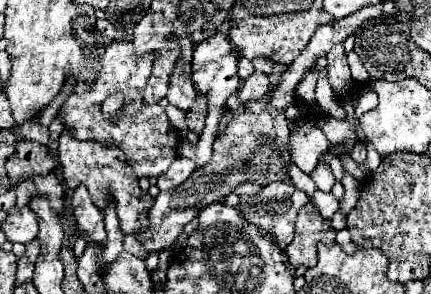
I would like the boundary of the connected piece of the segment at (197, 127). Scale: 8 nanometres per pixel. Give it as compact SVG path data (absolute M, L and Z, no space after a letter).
M197 94L197 106L193 106L193 112L187 114L187 128L191 132L195 132L197 136L201 136L201 132L205 128L205 114L207 114L207 110L205 110L205 96Z

